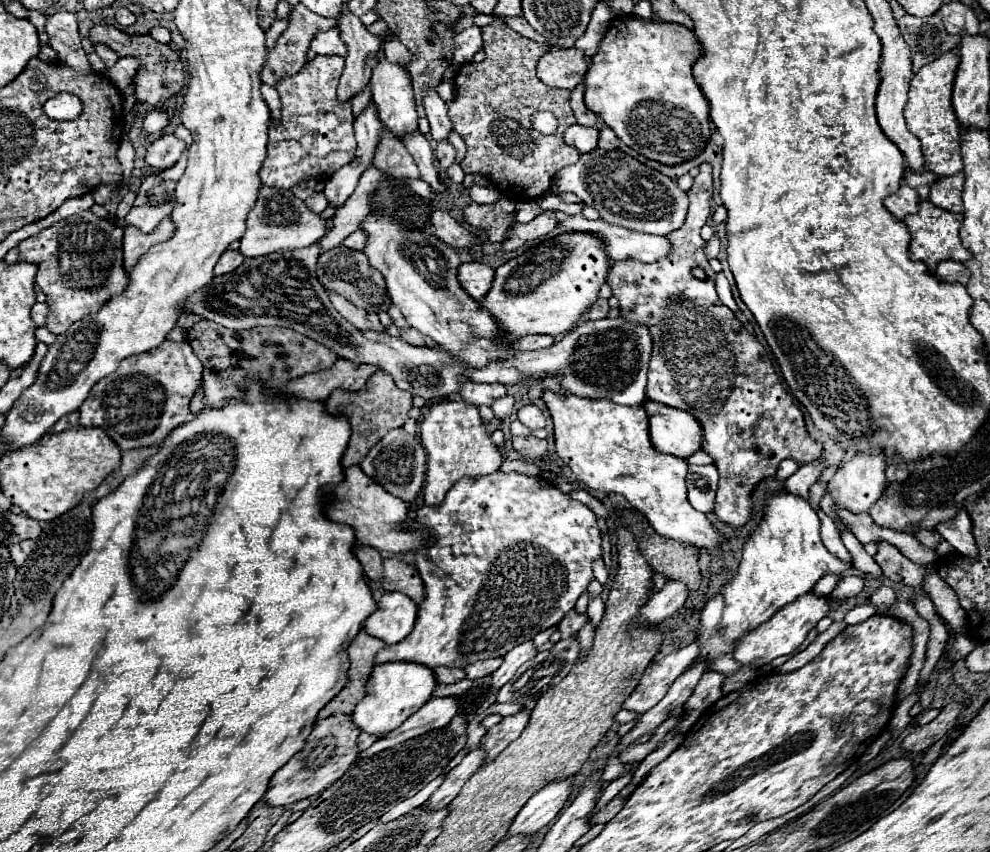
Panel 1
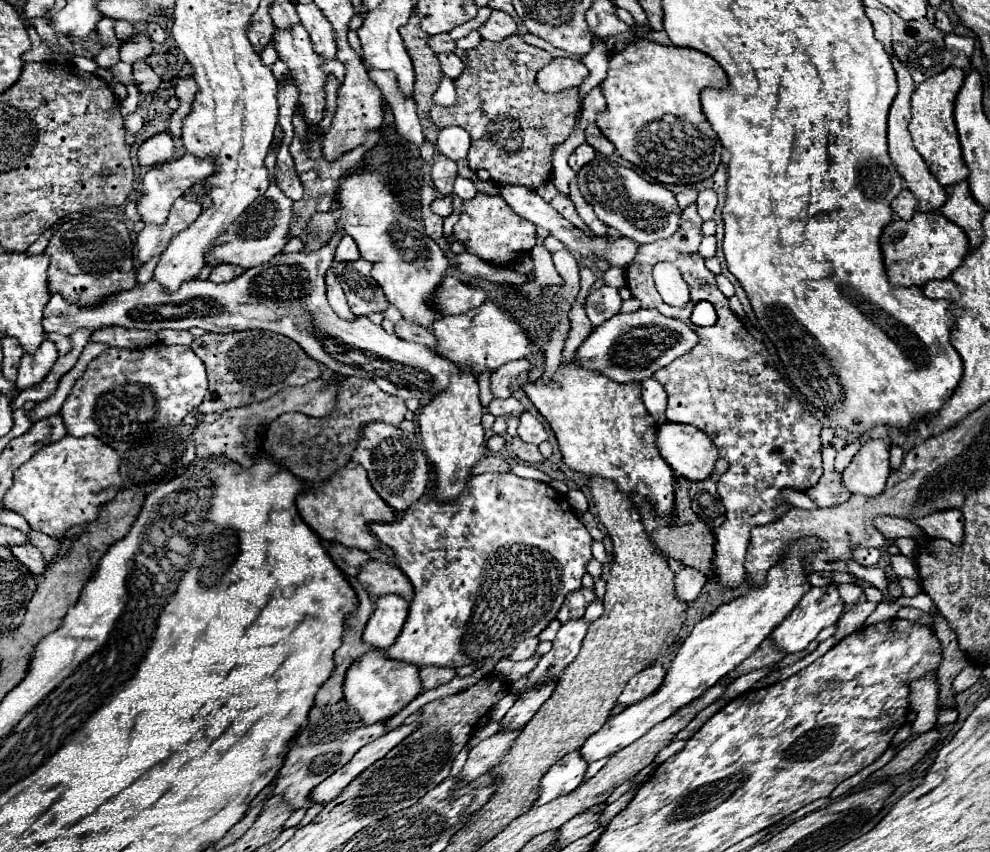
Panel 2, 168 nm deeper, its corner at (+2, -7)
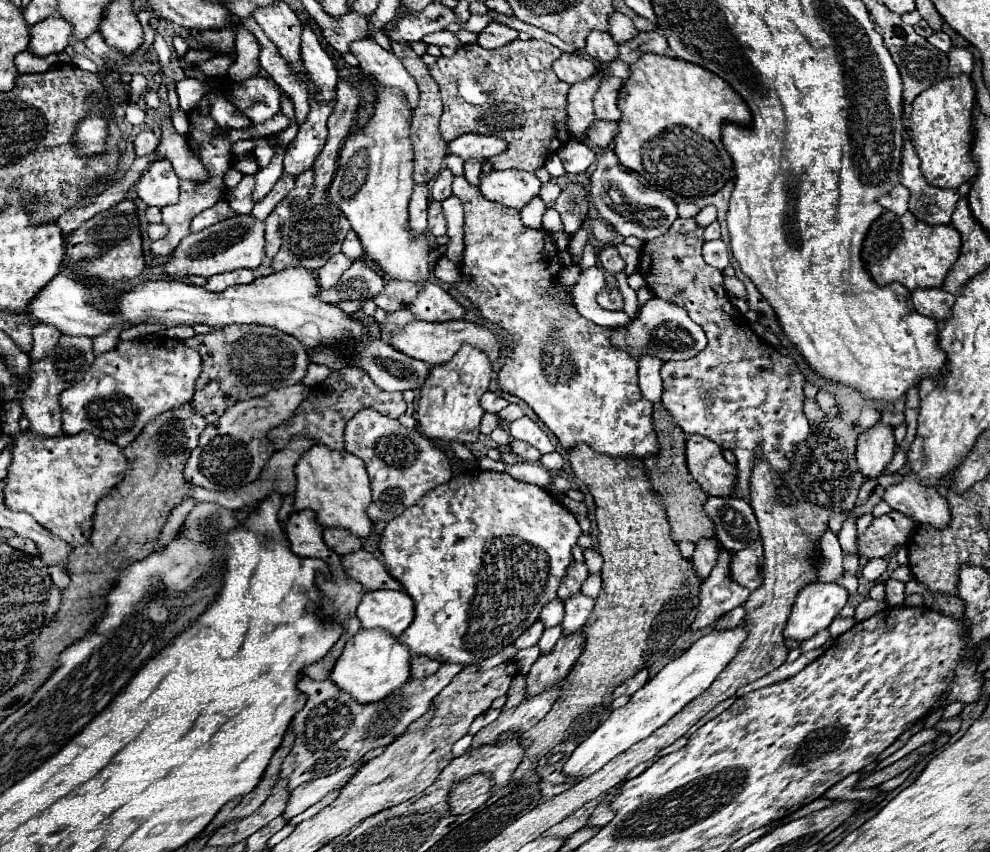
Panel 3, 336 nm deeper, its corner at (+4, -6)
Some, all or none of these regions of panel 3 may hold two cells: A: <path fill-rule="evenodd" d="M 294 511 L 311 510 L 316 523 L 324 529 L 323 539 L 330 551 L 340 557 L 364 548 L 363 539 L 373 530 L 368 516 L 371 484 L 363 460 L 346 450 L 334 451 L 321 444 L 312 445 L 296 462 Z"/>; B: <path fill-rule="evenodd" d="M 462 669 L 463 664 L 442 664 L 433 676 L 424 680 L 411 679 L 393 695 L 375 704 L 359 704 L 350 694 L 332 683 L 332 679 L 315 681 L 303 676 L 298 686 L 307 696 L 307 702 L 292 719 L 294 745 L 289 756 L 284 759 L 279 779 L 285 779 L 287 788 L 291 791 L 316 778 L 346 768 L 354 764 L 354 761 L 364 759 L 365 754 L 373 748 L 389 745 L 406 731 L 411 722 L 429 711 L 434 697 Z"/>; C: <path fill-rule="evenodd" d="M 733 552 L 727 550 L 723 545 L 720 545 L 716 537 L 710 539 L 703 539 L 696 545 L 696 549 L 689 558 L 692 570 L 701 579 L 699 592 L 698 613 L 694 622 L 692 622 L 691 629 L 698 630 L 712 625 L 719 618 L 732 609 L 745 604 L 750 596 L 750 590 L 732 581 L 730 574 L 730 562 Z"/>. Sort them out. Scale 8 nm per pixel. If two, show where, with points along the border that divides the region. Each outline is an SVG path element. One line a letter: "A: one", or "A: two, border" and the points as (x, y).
A: two, border (324, 529), (326, 527), (340, 528), (350, 531), (362, 539)
B: one
C: two, border (720, 545), (716, 550), (714, 565), (709, 574), (701, 581)

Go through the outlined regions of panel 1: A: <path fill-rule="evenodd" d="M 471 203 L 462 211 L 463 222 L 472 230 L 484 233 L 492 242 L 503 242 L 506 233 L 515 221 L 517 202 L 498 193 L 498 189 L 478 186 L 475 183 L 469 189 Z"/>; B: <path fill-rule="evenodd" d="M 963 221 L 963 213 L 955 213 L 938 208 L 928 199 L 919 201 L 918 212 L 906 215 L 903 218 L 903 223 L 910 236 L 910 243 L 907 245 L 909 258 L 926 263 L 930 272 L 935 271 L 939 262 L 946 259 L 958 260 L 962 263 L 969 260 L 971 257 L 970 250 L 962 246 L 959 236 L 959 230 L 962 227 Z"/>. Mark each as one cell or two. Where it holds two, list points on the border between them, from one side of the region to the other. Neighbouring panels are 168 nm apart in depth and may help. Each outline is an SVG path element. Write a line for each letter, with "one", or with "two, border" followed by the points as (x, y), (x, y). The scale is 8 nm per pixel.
A: two, border (500, 194), (494, 201), (486, 204), (471, 201)
B: one

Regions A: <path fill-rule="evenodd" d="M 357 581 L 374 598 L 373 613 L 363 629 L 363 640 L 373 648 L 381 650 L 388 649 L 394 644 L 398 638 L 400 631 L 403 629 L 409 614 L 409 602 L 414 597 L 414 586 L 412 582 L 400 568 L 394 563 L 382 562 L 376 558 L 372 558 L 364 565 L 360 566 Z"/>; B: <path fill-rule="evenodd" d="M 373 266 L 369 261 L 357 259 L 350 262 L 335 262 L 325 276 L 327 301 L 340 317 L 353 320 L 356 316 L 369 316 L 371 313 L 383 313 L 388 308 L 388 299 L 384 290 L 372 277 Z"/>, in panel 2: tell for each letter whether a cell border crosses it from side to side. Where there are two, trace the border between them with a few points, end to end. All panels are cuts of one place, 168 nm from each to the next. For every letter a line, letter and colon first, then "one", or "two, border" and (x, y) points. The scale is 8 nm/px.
A: two, border (374, 599), (380, 595), (394, 593), (403, 597), (408, 602)
B: two, border (334, 265), (335, 276), (340, 283), (349, 310), (355, 316)

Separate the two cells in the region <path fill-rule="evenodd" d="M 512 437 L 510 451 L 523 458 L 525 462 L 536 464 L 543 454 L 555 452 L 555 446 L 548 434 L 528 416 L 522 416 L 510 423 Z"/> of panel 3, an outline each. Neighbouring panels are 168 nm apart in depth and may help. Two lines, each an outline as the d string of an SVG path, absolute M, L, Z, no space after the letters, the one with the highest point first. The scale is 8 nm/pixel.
M522 416L510 423L509 434L512 439L522 440L534 446L540 453L555 452L555 446L548 434L528 416Z
M512 439L509 448L513 454L523 458L525 462L530 462L532 464L539 462L543 456L542 453L538 451L538 449L534 448L534 446L518 439Z

